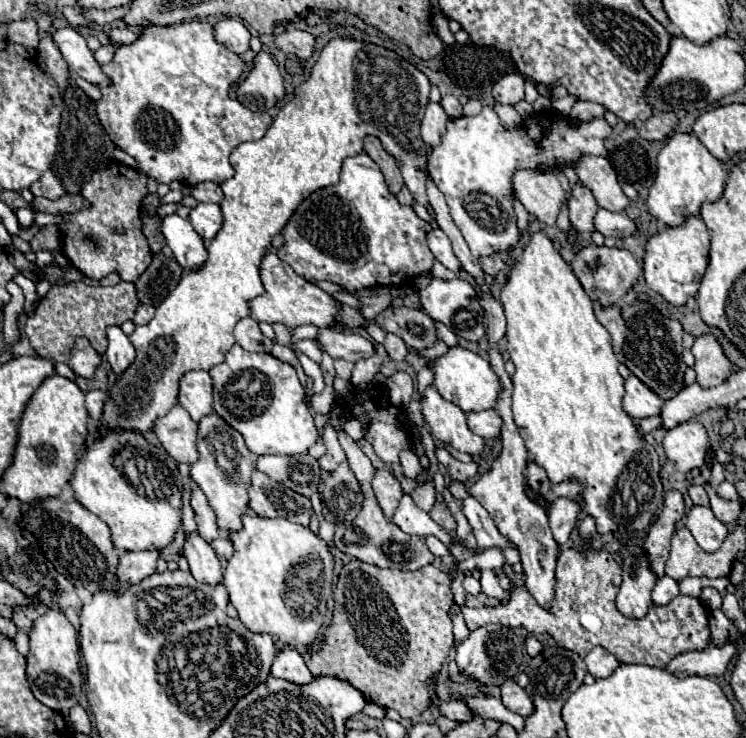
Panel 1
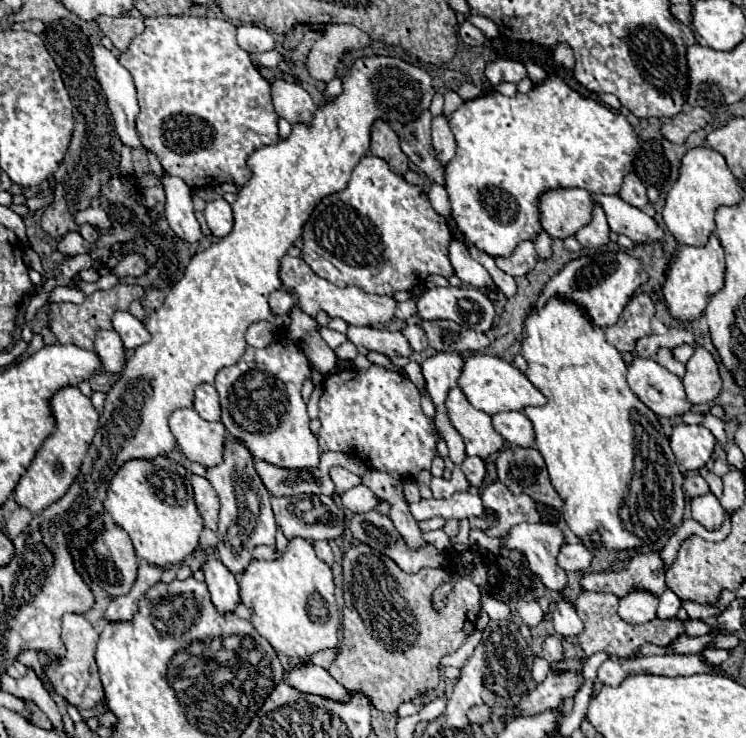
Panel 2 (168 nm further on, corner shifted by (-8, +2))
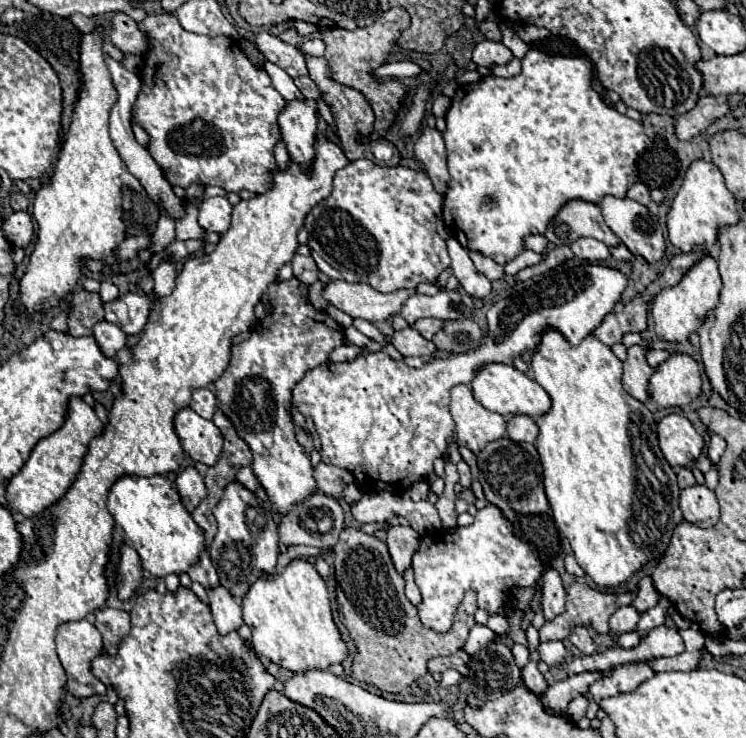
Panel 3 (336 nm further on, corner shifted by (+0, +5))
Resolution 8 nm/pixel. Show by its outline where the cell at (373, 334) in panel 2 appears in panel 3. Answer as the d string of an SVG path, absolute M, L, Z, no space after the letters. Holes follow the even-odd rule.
M406 327L402 331L394 331L390 335L390 343L402 353L402 355L412 355L412 357L430 357L436 345L424 337L420 337L414 329Z

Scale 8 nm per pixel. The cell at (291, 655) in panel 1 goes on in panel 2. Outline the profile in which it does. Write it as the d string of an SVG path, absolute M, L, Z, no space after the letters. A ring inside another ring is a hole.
M320 666L294 668L292 672L288 672L286 682L304 694L316 694L316 696L336 700L336 702L348 702L350 700L348 690L342 684L338 684L328 674L328 670L324 670Z

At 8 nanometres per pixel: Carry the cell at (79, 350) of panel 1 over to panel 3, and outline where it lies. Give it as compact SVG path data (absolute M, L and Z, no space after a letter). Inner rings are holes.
M108 321L96 323L94 339L96 339L100 351L110 359L114 359L116 353L126 347L126 333L118 325L108 323Z

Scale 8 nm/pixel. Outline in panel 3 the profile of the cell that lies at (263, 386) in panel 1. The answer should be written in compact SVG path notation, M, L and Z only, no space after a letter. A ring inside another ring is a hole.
M296 279L280 285L272 283L262 299L272 303L272 313L262 319L248 341L232 345L230 367L214 383L214 389L220 409L252 451L252 471L266 489L272 509L284 515L294 503L316 491L312 463L294 433L296 425L290 415L292 387L306 371L328 361L328 353L344 343L344 331L326 313L310 305Z

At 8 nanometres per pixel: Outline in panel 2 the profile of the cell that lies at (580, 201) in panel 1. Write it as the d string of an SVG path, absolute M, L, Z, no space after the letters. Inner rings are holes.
M596 202L596 210L594 210L594 218L588 226L584 226L584 230L578 230L576 232L576 240L582 244L582 248L600 248L604 244L610 242L608 238L610 234L610 228L608 228L608 222L606 222L606 216L604 216L604 210L602 206Z

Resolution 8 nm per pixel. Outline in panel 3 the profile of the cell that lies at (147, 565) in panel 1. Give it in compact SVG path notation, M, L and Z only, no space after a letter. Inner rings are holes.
M102 607L96 611L94 627L100 631L104 639L104 649L108 653L116 651L116 645L128 635L130 631L130 613L124 609L110 609Z

